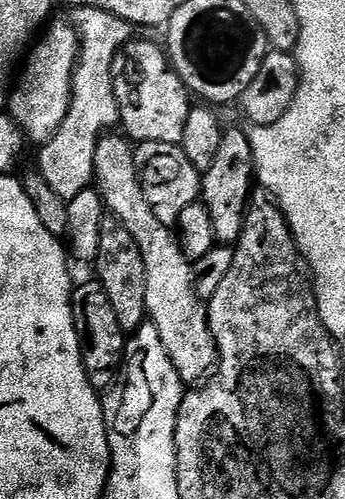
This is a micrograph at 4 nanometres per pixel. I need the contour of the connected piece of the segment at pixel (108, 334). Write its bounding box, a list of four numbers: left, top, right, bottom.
[70,280,127,392]

